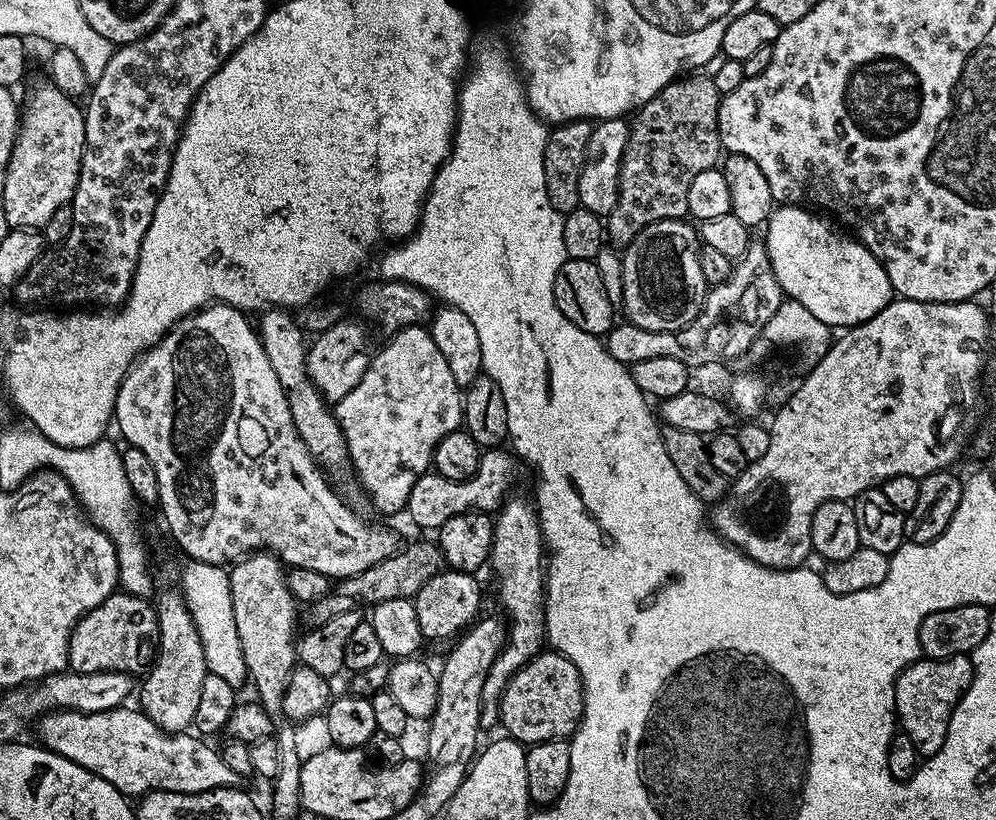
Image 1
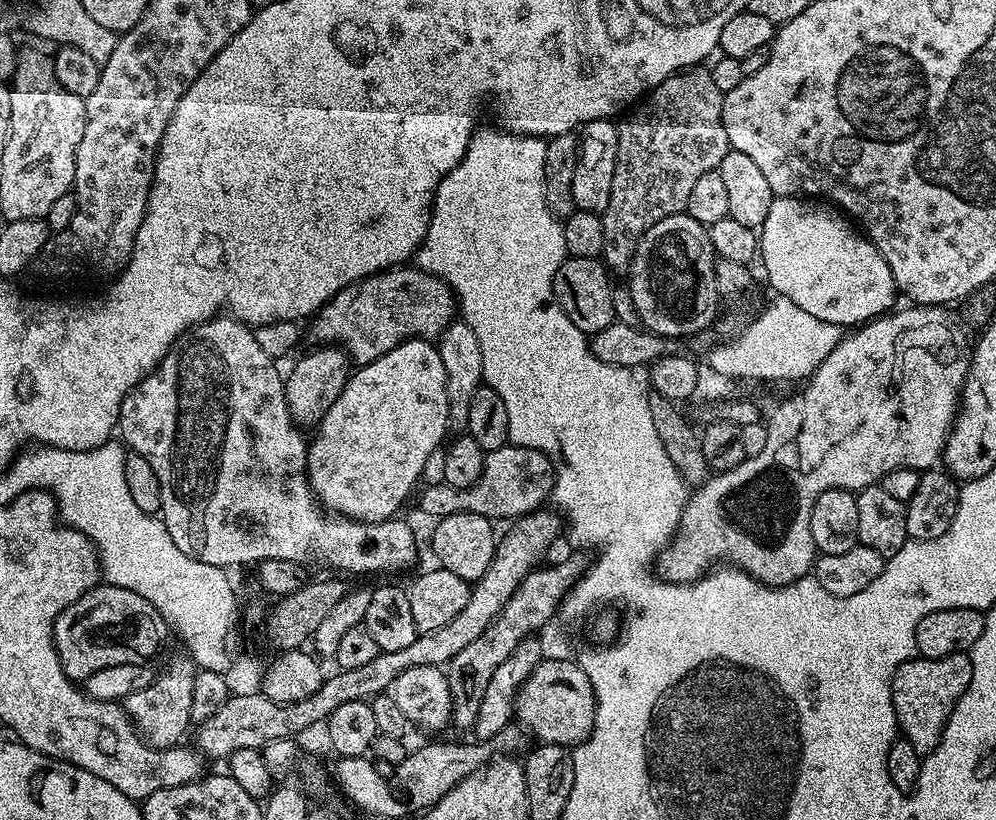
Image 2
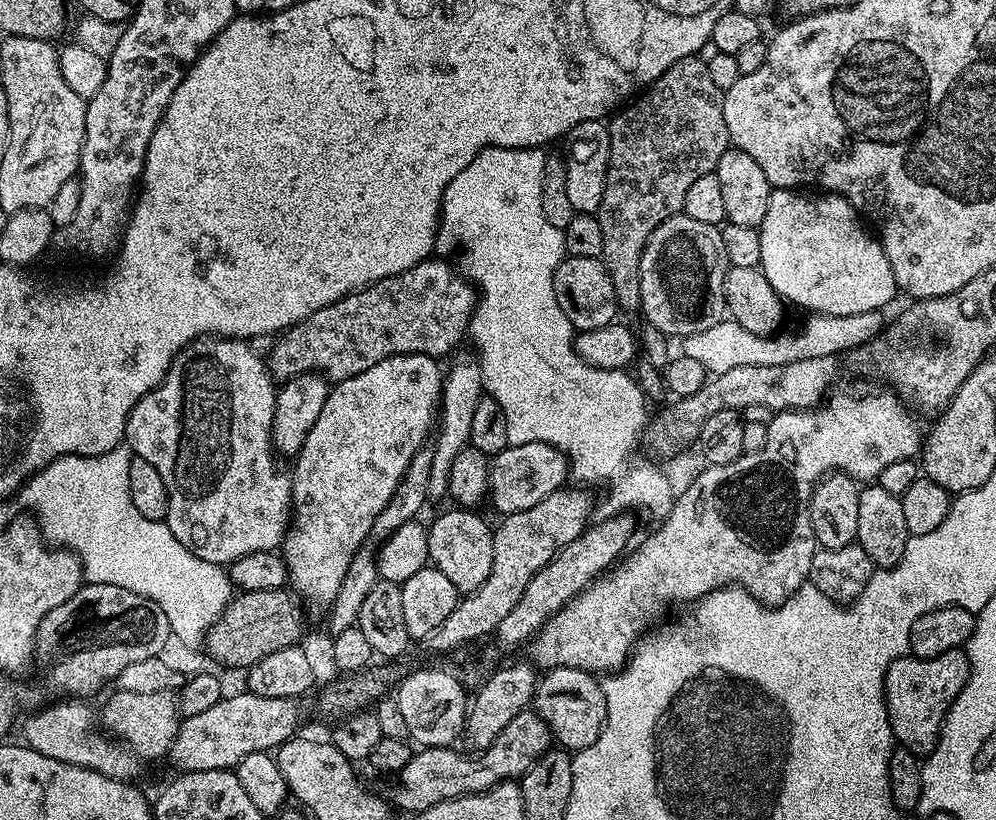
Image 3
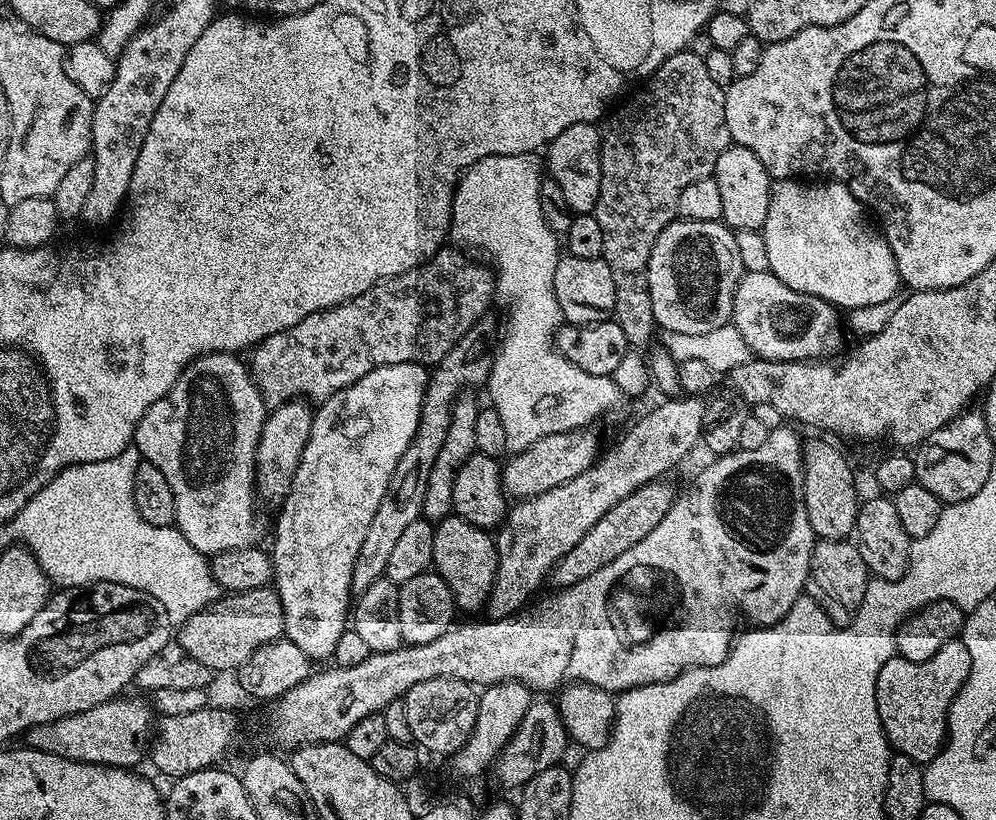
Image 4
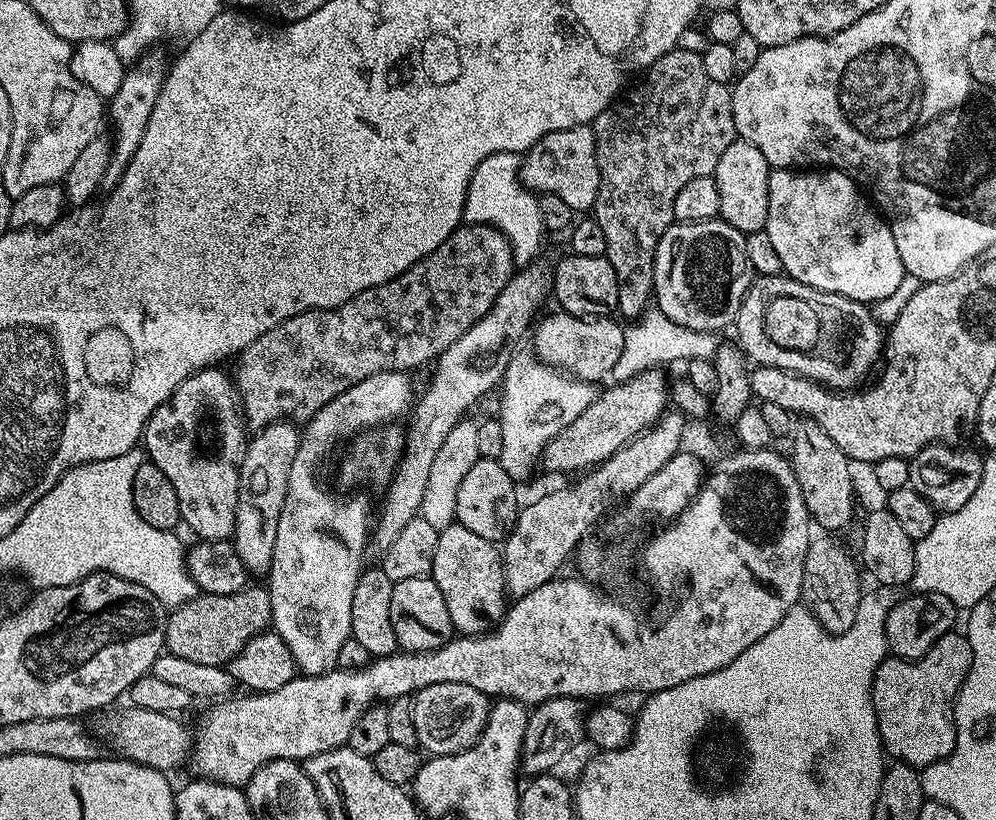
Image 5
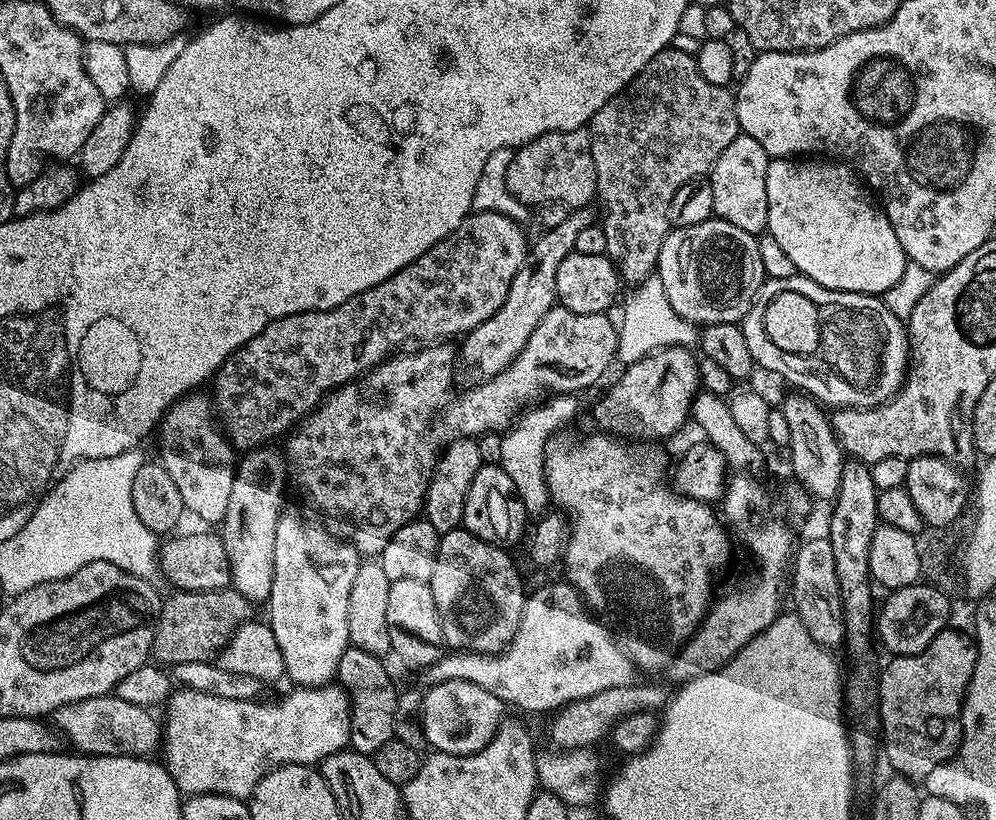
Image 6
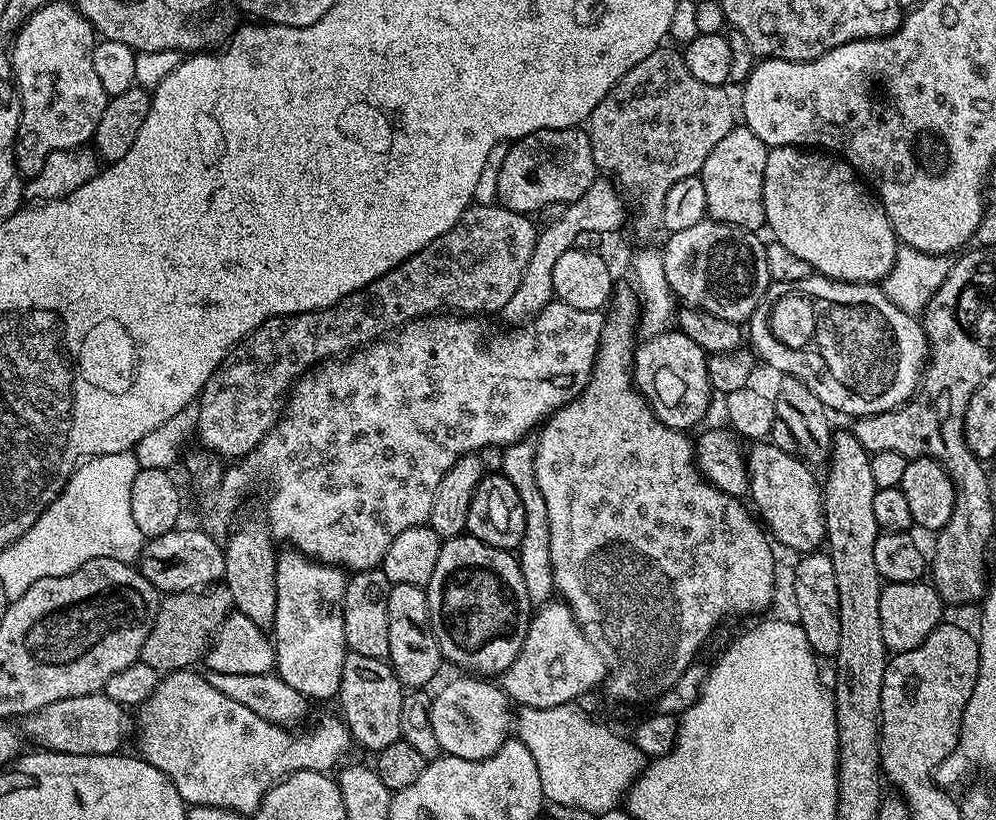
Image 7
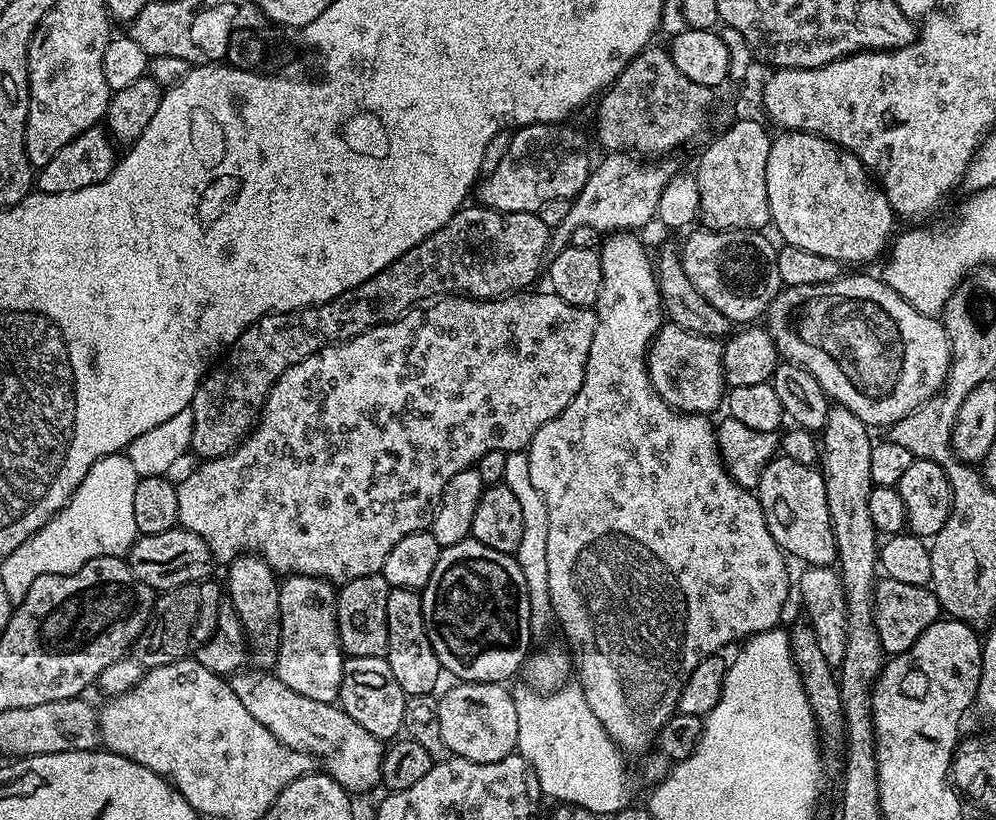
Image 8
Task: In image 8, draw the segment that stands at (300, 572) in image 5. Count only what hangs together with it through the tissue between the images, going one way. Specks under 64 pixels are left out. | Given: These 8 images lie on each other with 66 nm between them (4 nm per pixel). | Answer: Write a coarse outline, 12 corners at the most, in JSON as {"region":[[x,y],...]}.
{"region":[[280,580],[274,674],[340,699],[346,659],[332,581]]}

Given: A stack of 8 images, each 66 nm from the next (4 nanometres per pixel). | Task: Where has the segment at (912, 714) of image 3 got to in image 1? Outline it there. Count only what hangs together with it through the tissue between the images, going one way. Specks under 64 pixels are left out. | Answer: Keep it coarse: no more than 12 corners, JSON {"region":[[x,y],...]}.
{"region":[[972,657],[915,660],[896,719],[922,754],[942,750],[972,687]]}

